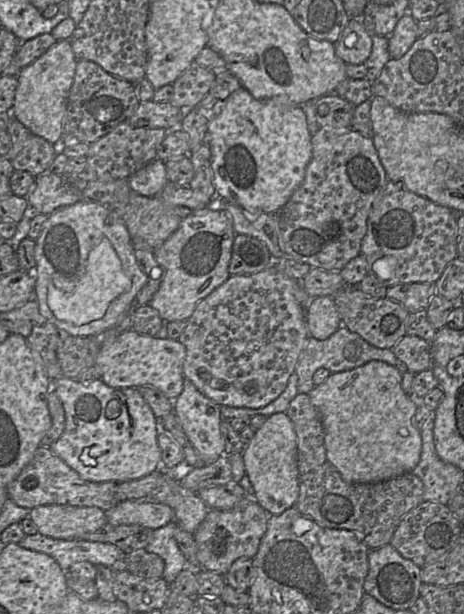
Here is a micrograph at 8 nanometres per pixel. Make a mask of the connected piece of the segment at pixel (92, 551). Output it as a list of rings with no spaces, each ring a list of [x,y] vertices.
[[[39,532],[26,535],[18,544],[26,549],[48,554],[57,561],[64,572],[74,563],[81,561],[111,567],[124,555],[119,547],[111,543],[54,539]]]

